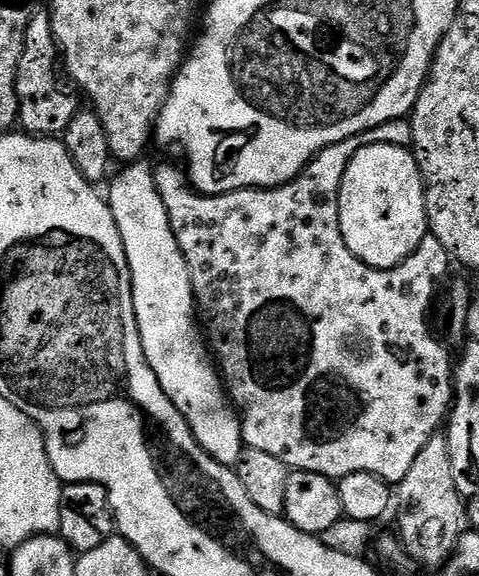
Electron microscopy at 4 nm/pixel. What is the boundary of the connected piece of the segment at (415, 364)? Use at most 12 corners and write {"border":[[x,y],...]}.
{"border":[[359,149],[201,194],[154,167],[244,443],[398,484],[453,405],[447,249],[375,270]]}

